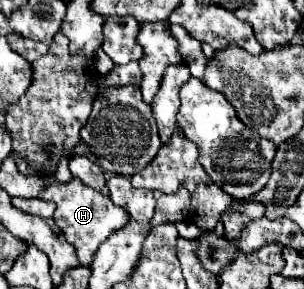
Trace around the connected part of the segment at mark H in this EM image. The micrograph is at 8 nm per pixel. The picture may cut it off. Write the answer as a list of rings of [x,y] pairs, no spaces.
[[[76,177],[68,183],[50,183],[48,187],[44,187],[44,191],[40,191],[38,199],[48,199],[48,201],[56,203],[54,221],[62,229],[68,243],[72,243],[76,247],[78,263],[84,267],[88,267],[92,263],[92,257],[94,257],[96,249],[100,247],[100,243],[112,231],[124,227],[130,219],[124,209],[110,203],[110,197],[106,197],[98,191],[92,191],[90,187],[84,187],[84,183],[80,183],[80,179],[76,179]]]

